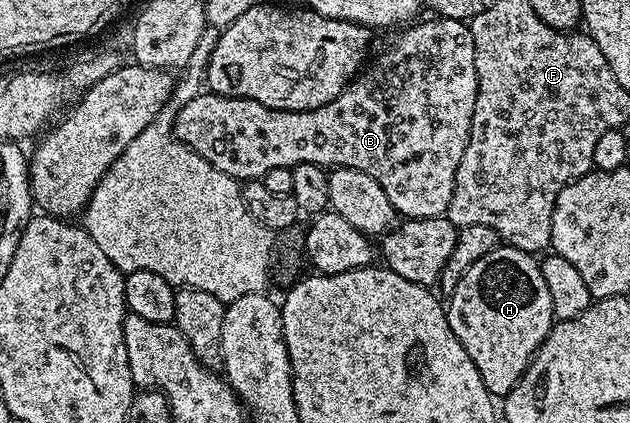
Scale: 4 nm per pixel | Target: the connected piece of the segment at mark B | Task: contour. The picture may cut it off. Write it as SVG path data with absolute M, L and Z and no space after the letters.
M433 16L431 20L417 20L399 31L393 32L396 34L377 53L375 50L371 54L370 60L352 78L352 82L335 99L322 107L311 109L310 111L302 111L301 113L287 113L281 109L266 107L254 99L223 97L217 93L201 91L194 99L190 99L190 103L186 103L186 107L182 107L176 112L176 121L172 124L172 132L175 133L176 138L183 145L190 147L192 154L202 155L202 159L206 163L218 167L218 171L236 178L241 183L263 179L267 172L274 168L292 169L293 166L298 164L314 164L328 171L350 167L354 171L366 171L366 175L370 175L370 179L377 181L382 187L382 191L386 191L386 199L390 199L390 203L401 218L445 216L450 207L450 199L454 195L454 179L458 175L458 163L462 163L462 155L466 151L466 143L470 135L474 103L476 102L476 92L478 91L478 79L476 78L476 68L474 67L474 35L471 28L465 22L458 19L450 19L449 17Z

